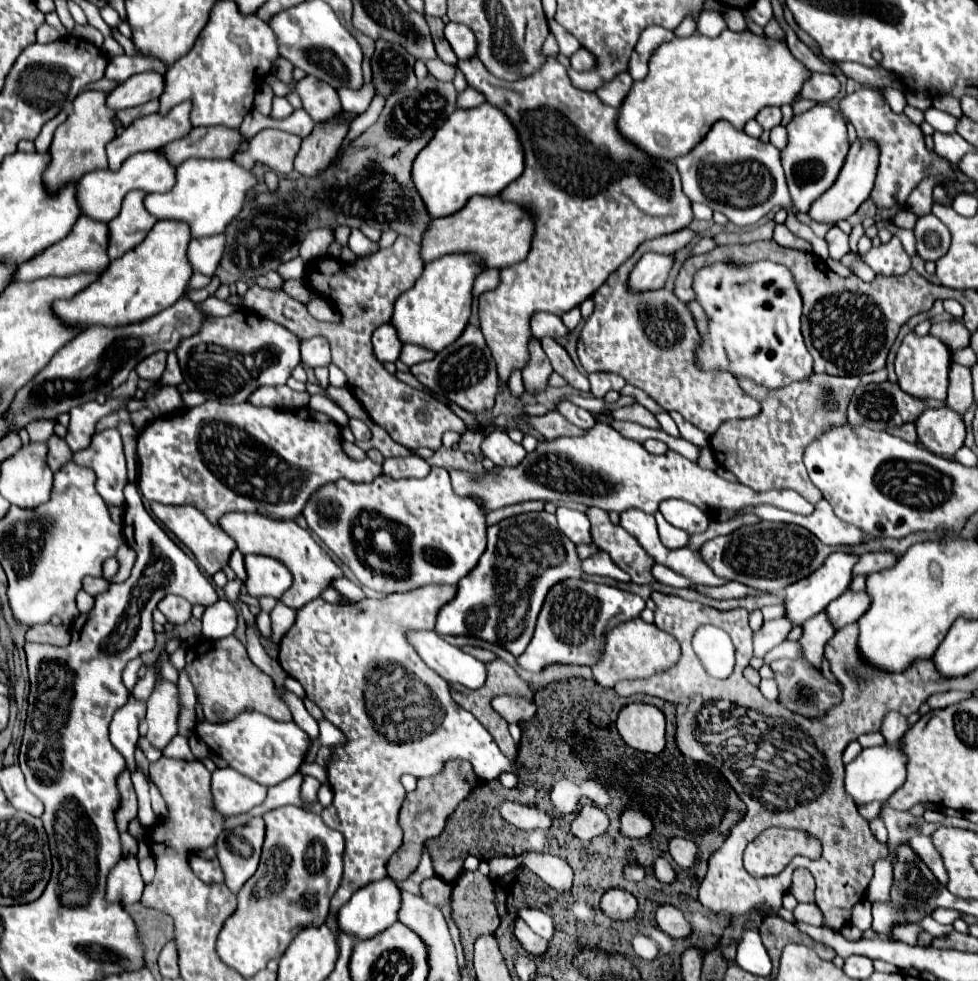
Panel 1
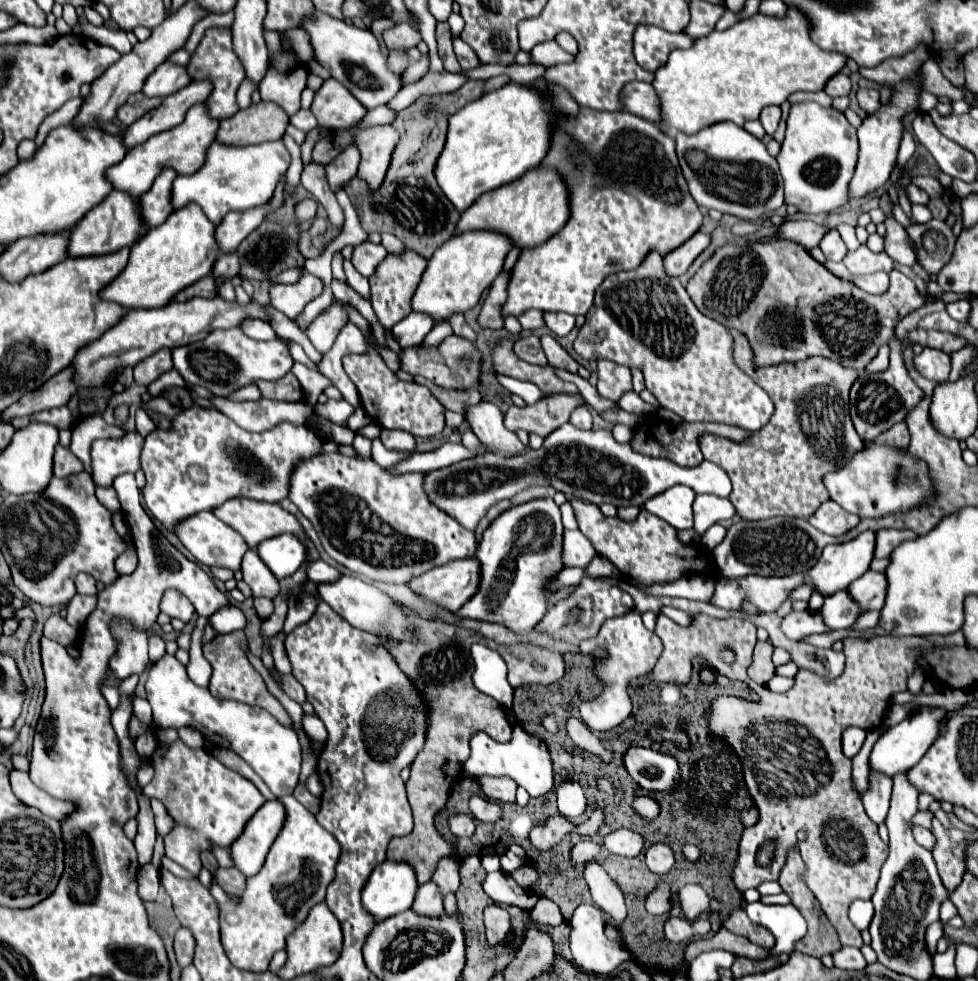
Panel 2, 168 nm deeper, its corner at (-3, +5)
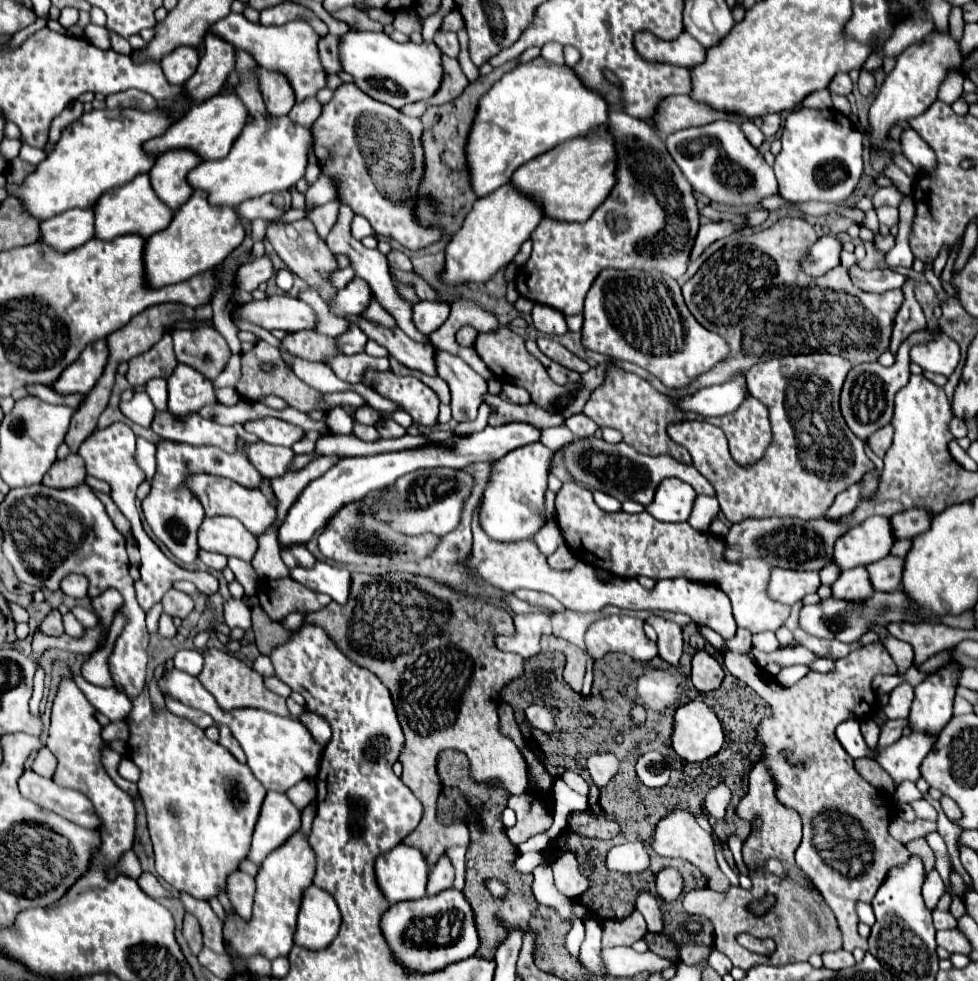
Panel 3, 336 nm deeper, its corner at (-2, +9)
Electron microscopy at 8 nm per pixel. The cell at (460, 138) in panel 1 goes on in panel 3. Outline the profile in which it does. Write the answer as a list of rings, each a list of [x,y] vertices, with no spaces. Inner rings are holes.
[[[541,56],[507,72],[485,96],[481,96],[467,144],[467,172],[477,198],[491,194],[511,180],[511,174],[525,162],[551,148],[585,136],[605,124],[607,102],[585,88],[569,66],[557,66]]]

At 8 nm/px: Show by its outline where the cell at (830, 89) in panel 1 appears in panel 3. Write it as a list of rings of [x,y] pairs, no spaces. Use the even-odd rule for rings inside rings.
[[[839,72],[839,74],[831,80],[831,84],[829,84],[829,90],[835,92],[835,94],[841,94],[841,96],[849,96],[849,94],[851,94],[851,88],[853,88],[851,78],[849,78],[849,74],[845,74],[845,72]]]

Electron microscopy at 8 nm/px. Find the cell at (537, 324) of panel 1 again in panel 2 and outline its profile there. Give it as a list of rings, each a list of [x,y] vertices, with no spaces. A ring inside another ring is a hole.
[[[528,310],[524,312],[520,318],[520,324],[522,328],[528,328],[528,330],[534,330],[534,328],[542,328],[542,312],[540,310]]]

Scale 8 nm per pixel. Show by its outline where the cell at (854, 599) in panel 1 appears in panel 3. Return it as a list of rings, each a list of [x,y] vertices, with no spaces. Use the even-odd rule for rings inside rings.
[[[885,556],[867,566],[869,580],[875,592],[893,592],[899,590],[903,574],[903,558]]]

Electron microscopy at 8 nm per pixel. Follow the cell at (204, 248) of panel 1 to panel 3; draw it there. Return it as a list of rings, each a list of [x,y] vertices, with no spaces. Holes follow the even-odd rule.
[[[283,192],[283,194],[265,194],[253,200],[245,200],[245,204],[239,204],[235,212],[245,224],[249,224],[255,218],[273,220],[289,208],[291,208],[291,196],[289,192]]]

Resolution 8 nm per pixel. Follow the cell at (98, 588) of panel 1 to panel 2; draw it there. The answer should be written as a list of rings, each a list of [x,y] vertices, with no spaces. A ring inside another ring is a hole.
[[[78,574],[74,578],[78,594],[96,594],[96,580],[90,574]]]

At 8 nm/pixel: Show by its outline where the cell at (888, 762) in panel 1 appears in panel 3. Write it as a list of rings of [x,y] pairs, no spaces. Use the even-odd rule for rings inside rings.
[[[949,662],[937,674],[929,676],[915,688],[915,698],[907,718],[911,732],[925,732],[929,736],[937,736],[945,728],[945,724],[953,716],[951,708],[961,670],[961,664]]]

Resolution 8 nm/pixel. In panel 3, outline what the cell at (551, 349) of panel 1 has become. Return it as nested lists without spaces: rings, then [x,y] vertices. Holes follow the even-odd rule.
[[[537,338],[537,346],[539,350],[549,356],[551,360],[557,360],[557,364],[569,368],[569,370],[575,370],[575,372],[587,372],[589,370],[589,364],[581,358],[577,358],[575,354],[571,354],[565,346],[561,346],[557,340],[551,340],[551,338]]]

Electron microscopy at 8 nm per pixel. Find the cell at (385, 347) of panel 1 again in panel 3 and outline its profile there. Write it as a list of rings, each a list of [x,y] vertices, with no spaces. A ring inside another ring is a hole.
[[[419,302],[413,306],[413,322],[425,336],[435,332],[449,316],[449,304],[441,302]]]

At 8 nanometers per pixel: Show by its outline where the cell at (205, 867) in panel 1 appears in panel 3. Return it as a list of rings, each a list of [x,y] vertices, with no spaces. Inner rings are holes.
[[[235,870],[227,878],[227,894],[229,894],[229,900],[235,906],[237,914],[241,918],[251,918],[255,880],[249,874],[245,874],[241,870]]]

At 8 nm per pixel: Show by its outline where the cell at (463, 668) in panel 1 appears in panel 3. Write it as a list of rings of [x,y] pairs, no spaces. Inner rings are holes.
[[[317,562],[313,568],[293,568],[291,578],[299,584],[329,594],[337,604],[347,604],[349,588],[351,588],[351,574],[347,568],[341,568],[331,562]]]

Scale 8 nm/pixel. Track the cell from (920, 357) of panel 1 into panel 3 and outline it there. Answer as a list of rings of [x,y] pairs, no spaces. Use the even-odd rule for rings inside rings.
[[[941,332],[933,342],[913,346],[909,356],[911,362],[919,364],[923,370],[949,376],[959,362],[959,346]]]

